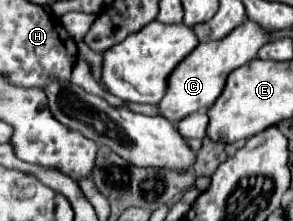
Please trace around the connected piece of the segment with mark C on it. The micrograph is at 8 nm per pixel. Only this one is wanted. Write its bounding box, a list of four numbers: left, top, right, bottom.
[159,21,269,123]

